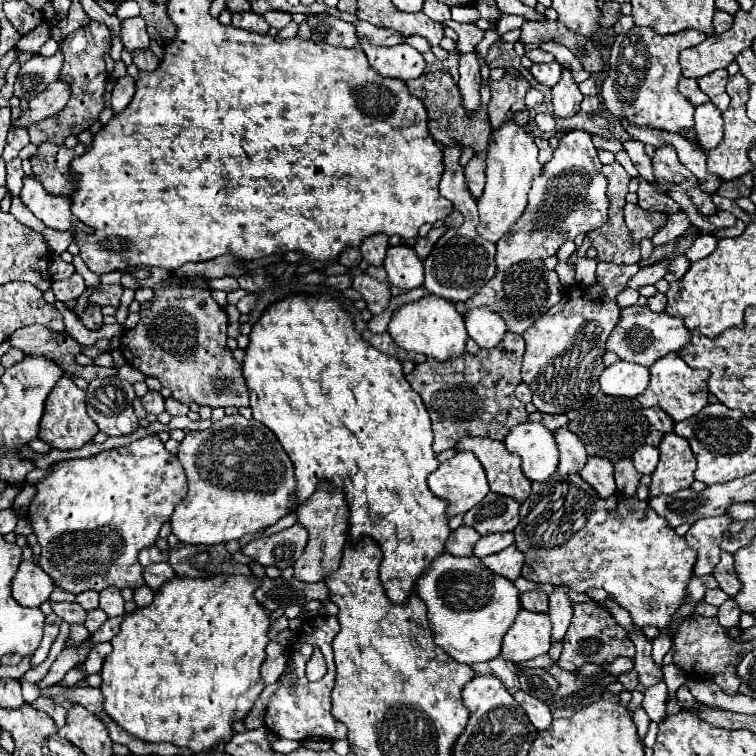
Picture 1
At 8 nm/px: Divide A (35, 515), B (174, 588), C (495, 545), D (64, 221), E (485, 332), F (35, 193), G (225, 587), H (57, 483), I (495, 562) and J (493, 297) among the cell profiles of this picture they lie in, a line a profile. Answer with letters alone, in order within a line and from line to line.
A H
B G
C
D F
E
I
J

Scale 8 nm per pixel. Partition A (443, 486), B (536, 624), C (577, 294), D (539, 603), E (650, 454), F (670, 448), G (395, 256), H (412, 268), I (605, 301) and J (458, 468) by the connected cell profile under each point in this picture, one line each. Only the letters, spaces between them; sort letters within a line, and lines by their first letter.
A J
B
C I
D
E
F
G H

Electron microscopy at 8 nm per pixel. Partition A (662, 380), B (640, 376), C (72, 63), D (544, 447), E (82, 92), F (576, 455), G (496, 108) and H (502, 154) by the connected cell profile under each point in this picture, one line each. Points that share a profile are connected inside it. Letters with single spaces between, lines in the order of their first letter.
A
B
C E
D
F
G
H

